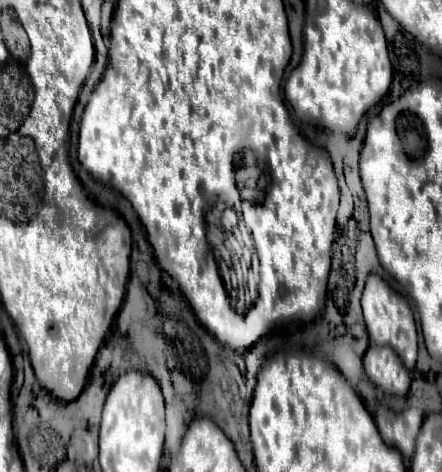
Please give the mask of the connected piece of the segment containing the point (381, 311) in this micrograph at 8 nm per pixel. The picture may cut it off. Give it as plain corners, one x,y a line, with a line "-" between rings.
369,275
363,297
361,297
361,307
363,307
363,317
365,325
369,331
369,339
375,345
391,345
401,359
405,359
405,367
413,369
417,361
417,325
413,319
413,311
409,303
397,295
379,275

